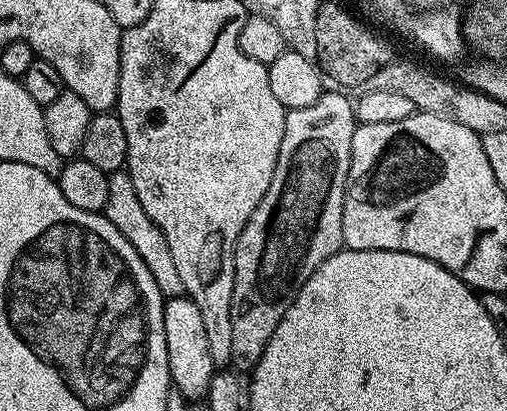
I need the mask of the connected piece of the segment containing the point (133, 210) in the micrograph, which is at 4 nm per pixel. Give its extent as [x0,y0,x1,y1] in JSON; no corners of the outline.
[104,171,185,298]

